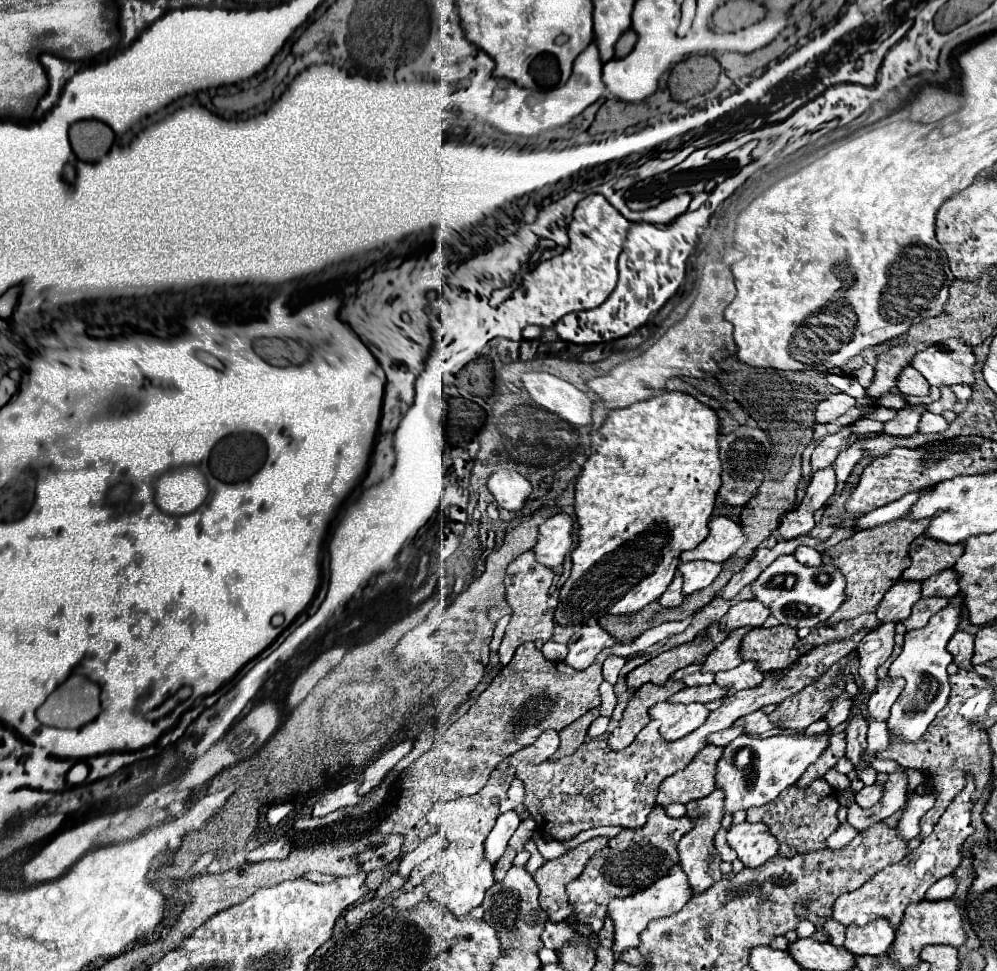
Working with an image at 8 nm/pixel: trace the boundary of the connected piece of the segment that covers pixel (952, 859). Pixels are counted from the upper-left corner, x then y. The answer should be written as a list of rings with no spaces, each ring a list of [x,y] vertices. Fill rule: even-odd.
[[[968,776],[966,786],[950,802],[946,812],[940,816],[932,834],[928,838],[924,838],[922,844],[916,850],[912,850],[902,862],[896,862],[896,864],[880,870],[878,874],[872,876],[872,880],[868,880],[858,890],[854,890],[850,894],[842,894],[834,904],[834,920],[838,920],[844,926],[848,926],[848,924],[864,926],[872,920],[886,918],[898,930],[898,924],[902,924],[906,906],[912,902],[924,900],[930,884],[952,874],[960,866],[960,862],[962,862],[960,848],[966,842],[966,838],[974,832],[974,828],[970,824],[970,810],[974,806],[972,792],[974,792],[974,780],[972,780],[972,776]]]

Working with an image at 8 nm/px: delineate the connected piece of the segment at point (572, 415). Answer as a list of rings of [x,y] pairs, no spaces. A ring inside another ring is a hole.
[[[526,372],[522,374],[522,382],[536,404],[558,414],[572,426],[592,422],[592,398],[570,382],[548,372]]]

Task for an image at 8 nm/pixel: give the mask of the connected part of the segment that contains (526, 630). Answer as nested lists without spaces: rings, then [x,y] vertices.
[[[530,550],[520,554],[508,566],[508,574],[506,574],[506,598],[508,598],[508,604],[512,608],[512,620],[506,626],[506,634],[504,634],[502,644],[498,648],[500,664],[508,664],[520,644],[530,642],[530,640],[538,640],[538,638],[548,642],[552,638],[552,630],[556,626],[556,622],[552,618],[554,610],[550,610],[548,604],[546,604],[548,588],[552,584],[552,578],[554,578],[554,572],[550,568],[538,564]]]

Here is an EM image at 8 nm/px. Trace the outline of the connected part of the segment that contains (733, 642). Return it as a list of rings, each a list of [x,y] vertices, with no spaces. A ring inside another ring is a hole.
[[[738,628],[732,630],[728,634],[728,638],[724,642],[720,642],[714,652],[710,652],[710,656],[706,658],[706,662],[702,664],[704,672],[720,672],[720,670],[730,670],[734,666],[738,666],[742,662],[742,654],[740,654],[740,642],[744,638],[744,634],[750,628]]]

